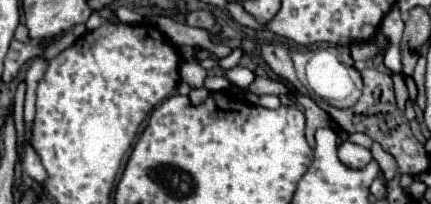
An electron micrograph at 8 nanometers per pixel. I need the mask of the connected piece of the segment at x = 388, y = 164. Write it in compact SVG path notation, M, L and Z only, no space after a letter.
M373 142L373 146L371 146L371 154L373 154L373 160L377 160L377 164L379 164L381 172L383 172L385 182L389 182L395 176L395 172L397 172L395 158L391 154L387 154L377 142Z

